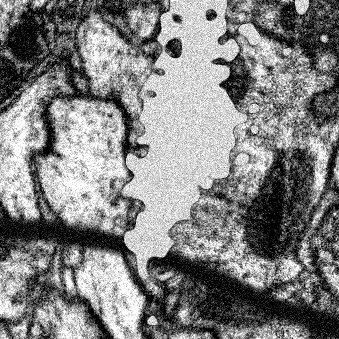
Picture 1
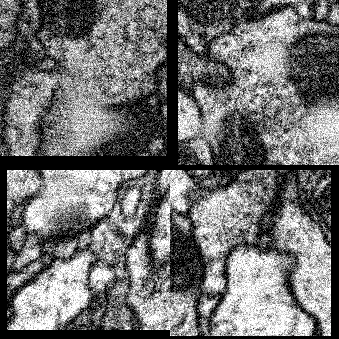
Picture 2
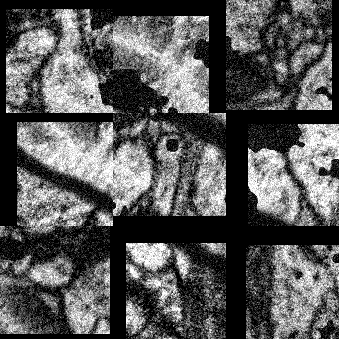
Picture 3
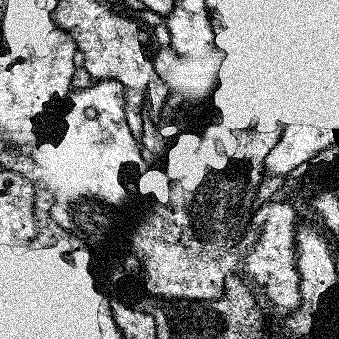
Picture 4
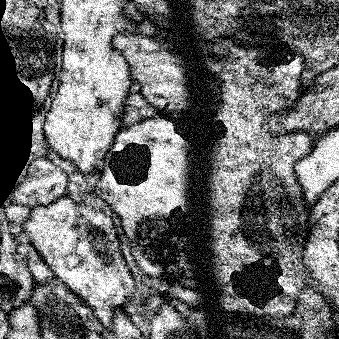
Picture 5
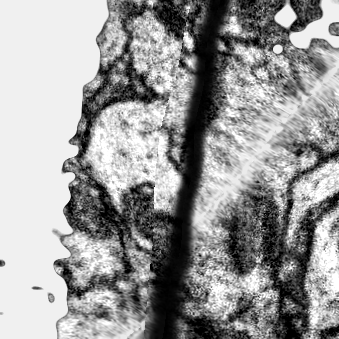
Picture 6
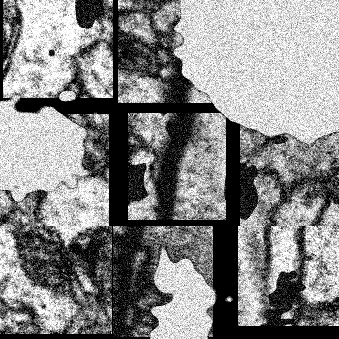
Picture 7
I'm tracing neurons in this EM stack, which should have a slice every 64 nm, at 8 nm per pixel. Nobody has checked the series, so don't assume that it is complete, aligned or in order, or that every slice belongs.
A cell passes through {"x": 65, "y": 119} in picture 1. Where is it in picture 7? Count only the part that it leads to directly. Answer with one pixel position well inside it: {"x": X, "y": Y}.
{"x": 99, "y": 223}

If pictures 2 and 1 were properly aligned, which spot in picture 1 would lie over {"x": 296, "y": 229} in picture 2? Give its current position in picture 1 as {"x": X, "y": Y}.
{"x": 57, "y": 80}

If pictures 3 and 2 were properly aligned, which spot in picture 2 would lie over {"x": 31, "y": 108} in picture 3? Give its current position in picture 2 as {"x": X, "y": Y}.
{"x": 258, "y": 258}

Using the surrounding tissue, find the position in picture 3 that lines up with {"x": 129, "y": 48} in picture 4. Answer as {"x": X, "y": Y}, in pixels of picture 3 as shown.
{"x": 85, "y": 300}

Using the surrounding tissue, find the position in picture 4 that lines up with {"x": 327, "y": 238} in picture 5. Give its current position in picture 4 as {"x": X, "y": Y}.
{"x": 269, "y": 232}

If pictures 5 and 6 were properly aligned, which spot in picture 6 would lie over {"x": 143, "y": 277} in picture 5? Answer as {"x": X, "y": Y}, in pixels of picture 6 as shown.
{"x": 129, "y": 241}

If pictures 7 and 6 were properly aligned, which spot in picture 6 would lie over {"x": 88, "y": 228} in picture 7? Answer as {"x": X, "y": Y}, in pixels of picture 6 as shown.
{"x": 134, "y": 186}

